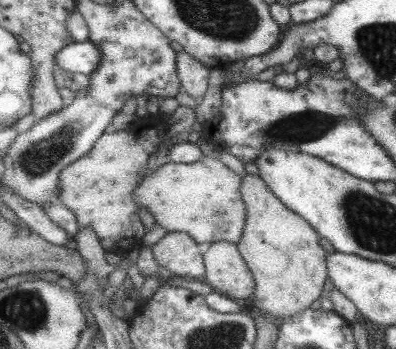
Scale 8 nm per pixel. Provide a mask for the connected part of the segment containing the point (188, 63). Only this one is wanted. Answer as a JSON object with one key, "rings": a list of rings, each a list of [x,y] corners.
{"rings":[[[181,50],[175,51],[175,70],[180,82],[180,91],[186,92],[199,102],[206,91],[209,68]]]}

